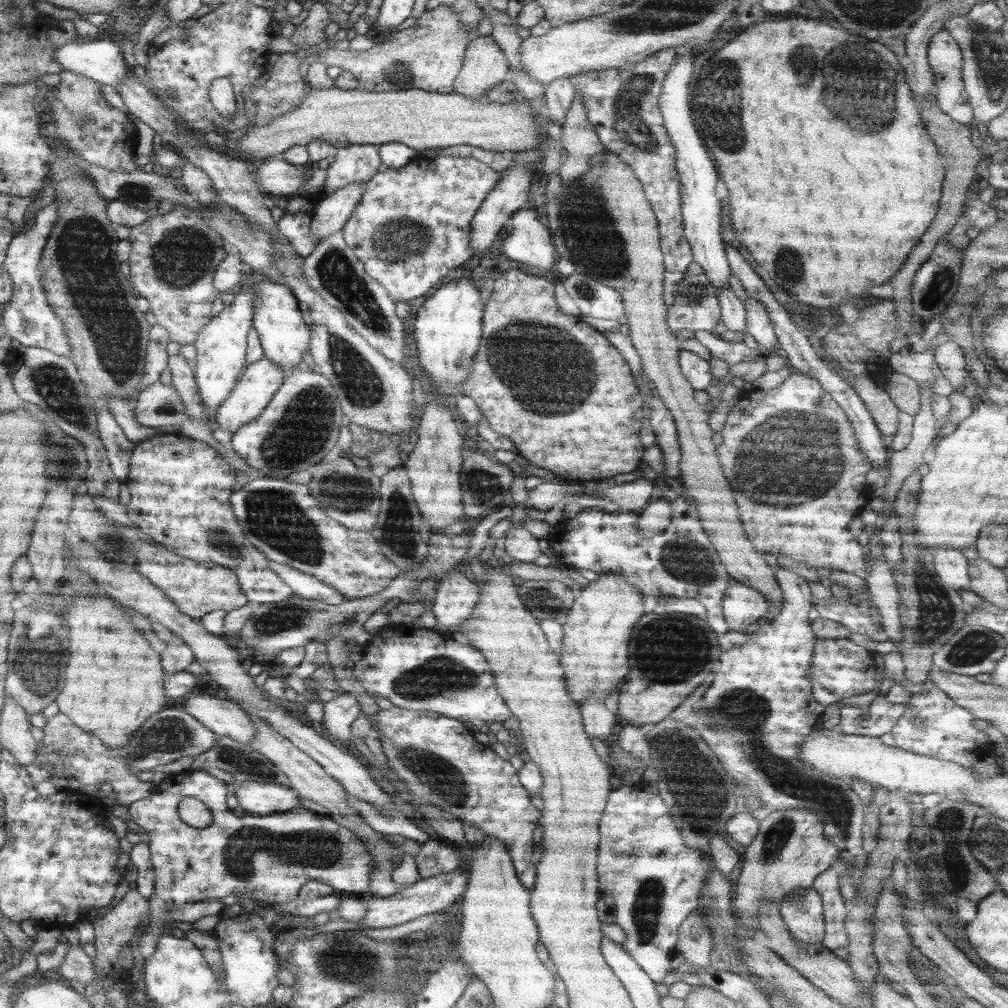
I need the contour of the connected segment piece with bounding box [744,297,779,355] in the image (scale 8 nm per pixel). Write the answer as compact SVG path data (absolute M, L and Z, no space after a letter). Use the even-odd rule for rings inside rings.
M747 297L744 303L746 309L746 333L753 336L758 346L762 346L766 350L766 355L779 352L774 328L764 305L758 299L752 297Z

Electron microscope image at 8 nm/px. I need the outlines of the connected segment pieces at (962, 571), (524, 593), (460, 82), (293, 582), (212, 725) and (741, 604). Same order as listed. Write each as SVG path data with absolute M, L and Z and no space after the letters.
M939 546L931 549L933 554L935 573L941 578L944 584L950 585L954 590L966 588L970 584L968 559L964 556L963 551L954 550L946 546Z
M525 581L517 588L518 596L526 602L526 610L538 620L554 619L561 625L573 605L576 592L562 582Z
M490 35L477 36L466 47L452 92L482 100L487 90L507 80L509 72L509 60L502 47Z
M267 560L269 567L293 590L293 594L306 600L316 600L324 604L337 605L345 601L345 598L333 588L322 584L314 576L308 576L287 564L276 564Z
M192 692L192 696L186 698L184 710L218 737L249 746L255 735L256 721L237 702L230 699Z
M734 580L729 582L722 601L724 620L729 630L740 631L742 628L763 619L771 604L754 587Z

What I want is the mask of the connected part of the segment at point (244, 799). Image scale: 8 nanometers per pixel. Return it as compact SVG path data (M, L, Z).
M244 781L234 789L238 805L249 815L272 815L298 806L296 792L281 784Z

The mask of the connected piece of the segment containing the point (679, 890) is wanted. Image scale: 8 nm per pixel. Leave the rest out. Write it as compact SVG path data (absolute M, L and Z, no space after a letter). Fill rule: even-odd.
M616 784L608 795L608 803L599 821L597 849L599 888L602 895L614 898L611 914L626 937L621 946L654 982L659 983L672 970L670 960L675 955L678 927L697 908L699 892L710 872L708 868L712 866L710 858L703 858L698 850L684 845L684 838L675 826L670 808L662 800L659 794L650 794L642 788Z

